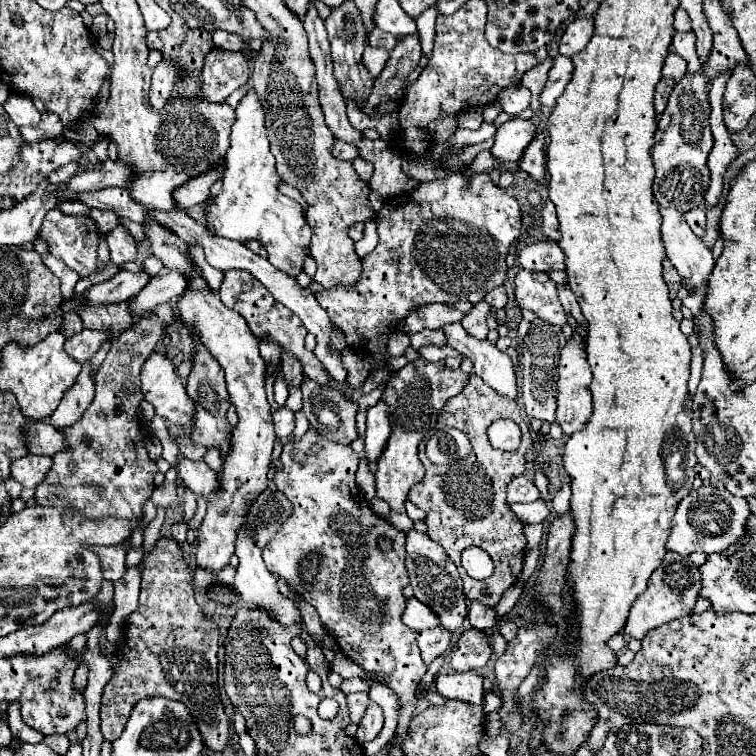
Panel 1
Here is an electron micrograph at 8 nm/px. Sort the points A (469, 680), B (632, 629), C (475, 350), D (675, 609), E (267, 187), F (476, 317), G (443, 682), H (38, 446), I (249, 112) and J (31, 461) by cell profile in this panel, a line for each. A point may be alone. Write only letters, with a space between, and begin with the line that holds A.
A G
B D
C
E I
F
H
J

